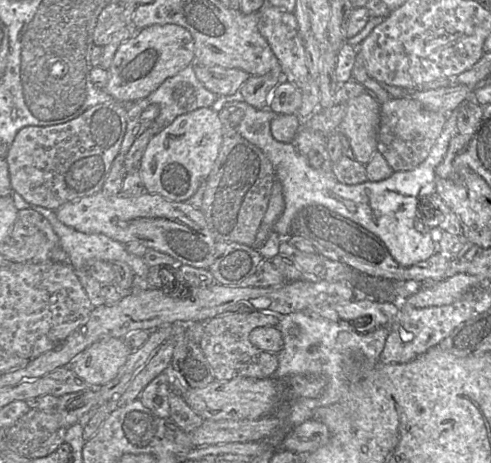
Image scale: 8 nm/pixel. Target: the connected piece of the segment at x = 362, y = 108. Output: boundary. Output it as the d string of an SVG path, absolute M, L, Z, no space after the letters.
M367 90L349 101L338 128L349 140L356 160L365 166L377 151L379 117L380 103Z

